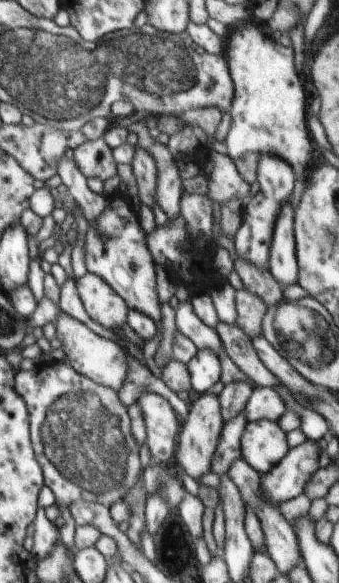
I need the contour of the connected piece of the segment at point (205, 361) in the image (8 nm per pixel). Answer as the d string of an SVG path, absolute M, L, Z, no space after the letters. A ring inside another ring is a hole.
M197 349L196 355L186 365L192 390L202 394L209 392L221 378L219 357L210 349Z

